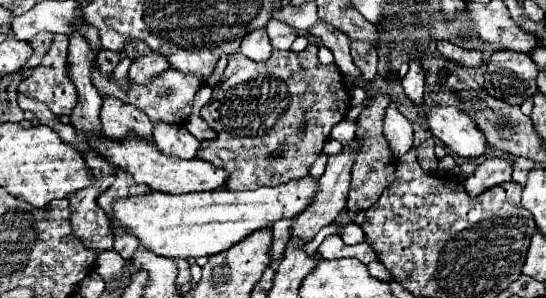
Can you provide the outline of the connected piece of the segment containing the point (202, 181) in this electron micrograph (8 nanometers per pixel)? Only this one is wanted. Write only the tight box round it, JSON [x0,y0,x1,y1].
[87,139,229,195]

